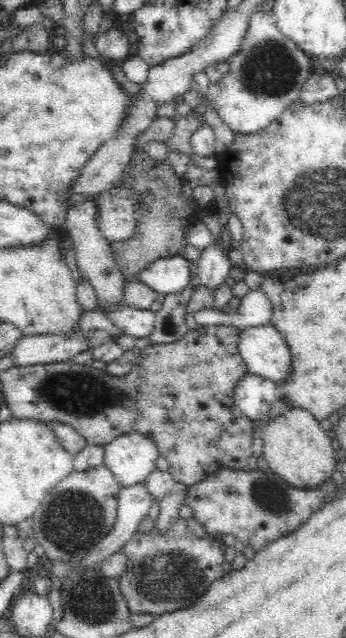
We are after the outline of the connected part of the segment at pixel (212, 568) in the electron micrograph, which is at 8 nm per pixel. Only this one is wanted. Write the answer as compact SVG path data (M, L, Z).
M179 517L164 534L154 527L147 534L136 533L127 540L121 548L127 563L123 574L119 577L119 587L122 596L126 599L130 612L161 615L178 609L192 606L213 580L223 575L224 545L220 538L213 538L194 518L182 519Z

